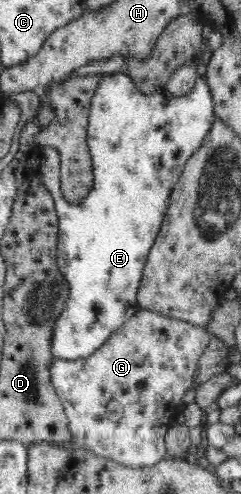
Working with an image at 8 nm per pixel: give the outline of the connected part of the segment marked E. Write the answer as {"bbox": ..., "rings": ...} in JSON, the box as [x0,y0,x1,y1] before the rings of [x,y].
{"bbox":[36,72,215,360],"rings":[[[124,72],[100,76],[99,85],[89,106],[89,123],[87,124],[87,145],[91,154],[91,161],[93,162],[93,188],[90,193],[78,202],[66,200],[61,192],[59,152],[53,146],[42,148],[41,155],[36,159],[36,167],[42,184],[50,191],[54,199],[54,210],[56,211],[56,215],[58,215],[56,265],[58,265],[58,271],[62,272],[62,278],[66,279],[67,284],[66,304],[62,306],[62,312],[56,318],[52,330],[51,351],[53,358],[57,358],[58,360],[78,360],[94,354],[110,338],[113,332],[116,332],[128,318],[134,316],[140,310],[137,301],[137,292],[150,249],[154,242],[156,242],[156,237],[162,226],[162,220],[164,220],[169,207],[170,192],[174,190],[174,186],[182,174],[186,161],[202,146],[202,140],[208,136],[208,132],[210,132],[212,122],[214,122],[215,118],[214,112],[212,93],[210,93],[210,87],[206,85],[206,77],[204,77],[203,73],[200,73],[193,90],[188,95],[179,97],[167,93],[145,95],[136,88],[132,77],[129,77]]]}

